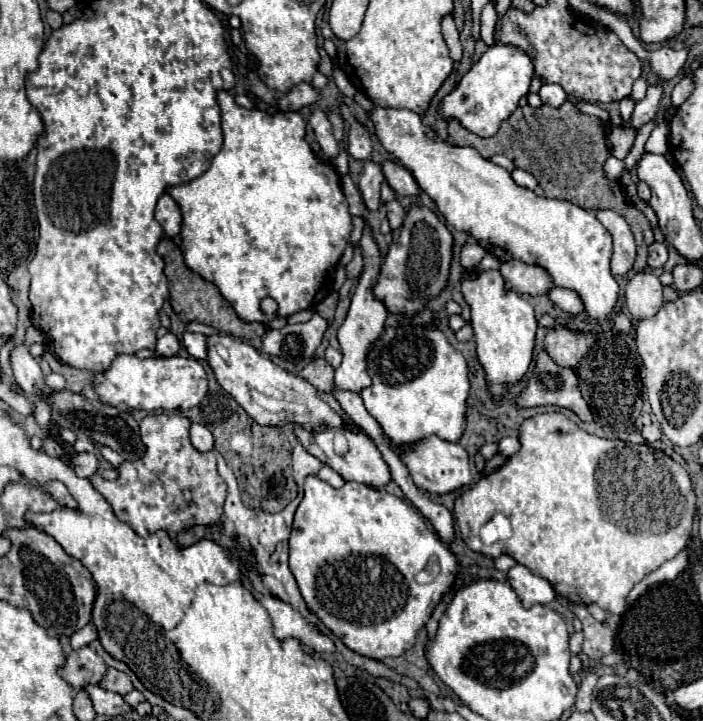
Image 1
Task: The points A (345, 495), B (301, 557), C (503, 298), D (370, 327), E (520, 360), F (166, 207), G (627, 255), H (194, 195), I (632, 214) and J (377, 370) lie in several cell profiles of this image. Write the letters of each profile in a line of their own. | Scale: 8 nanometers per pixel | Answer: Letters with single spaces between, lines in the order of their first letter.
A B
C E
D
F
G
H
I
J

